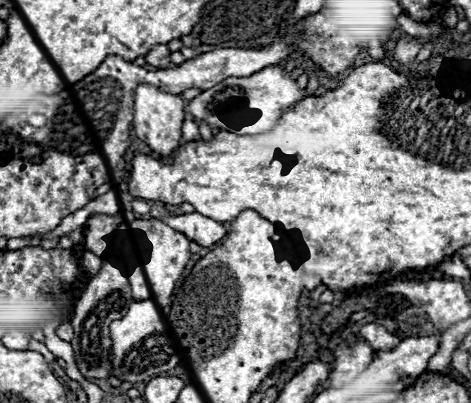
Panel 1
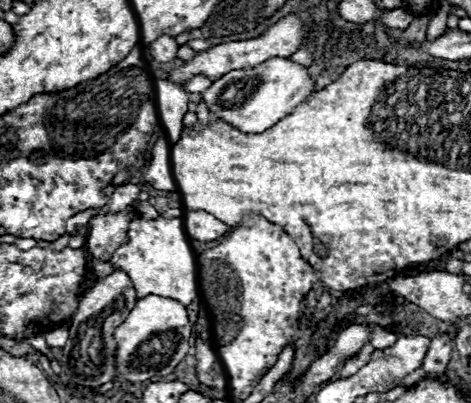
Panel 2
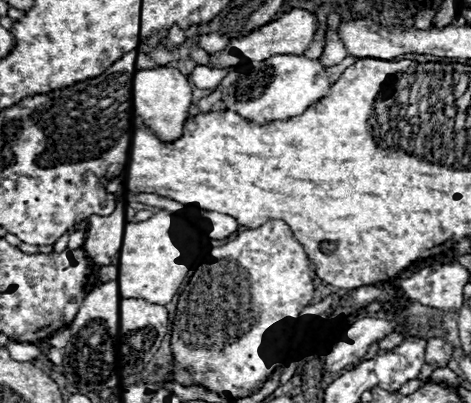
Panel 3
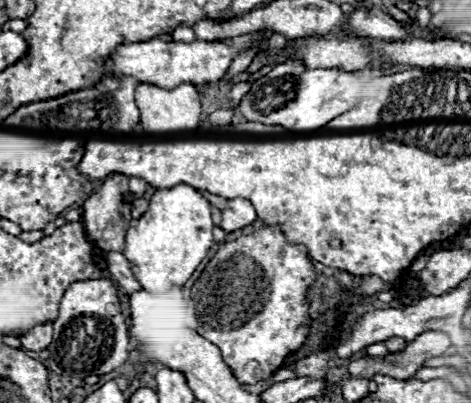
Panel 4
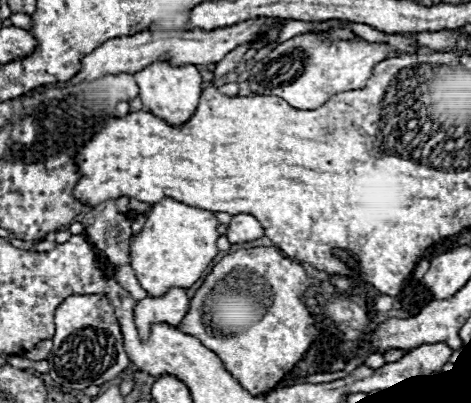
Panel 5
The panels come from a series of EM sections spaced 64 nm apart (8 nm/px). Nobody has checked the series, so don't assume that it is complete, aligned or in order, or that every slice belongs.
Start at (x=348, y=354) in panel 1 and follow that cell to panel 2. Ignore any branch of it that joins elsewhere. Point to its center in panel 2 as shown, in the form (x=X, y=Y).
(x=353, y=366)

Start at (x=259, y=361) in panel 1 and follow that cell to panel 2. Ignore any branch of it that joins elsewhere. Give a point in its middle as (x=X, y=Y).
(x=236, y=307)

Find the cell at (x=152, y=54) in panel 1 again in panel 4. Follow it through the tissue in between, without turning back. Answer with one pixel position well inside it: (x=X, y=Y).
(x=184, y=33)

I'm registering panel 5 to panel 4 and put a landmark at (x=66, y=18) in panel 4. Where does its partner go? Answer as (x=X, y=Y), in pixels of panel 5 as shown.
(x=66, y=13)

